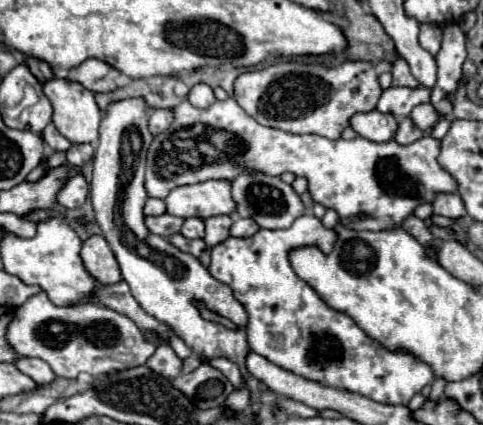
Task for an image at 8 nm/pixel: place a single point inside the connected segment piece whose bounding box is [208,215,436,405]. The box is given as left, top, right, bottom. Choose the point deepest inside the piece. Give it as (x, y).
(288, 323)

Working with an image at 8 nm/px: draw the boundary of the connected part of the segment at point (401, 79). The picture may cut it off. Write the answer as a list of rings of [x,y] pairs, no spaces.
[[[398,55],[394,65],[392,65],[392,85],[402,85],[402,87],[410,87],[410,89],[416,89],[420,83],[412,77],[410,73],[410,67],[406,65],[406,61]]]

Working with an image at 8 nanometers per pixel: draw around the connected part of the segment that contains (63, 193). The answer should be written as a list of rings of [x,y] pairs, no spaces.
[[[82,175],[72,177],[58,193],[58,203],[64,207],[80,207],[88,197],[88,183]]]

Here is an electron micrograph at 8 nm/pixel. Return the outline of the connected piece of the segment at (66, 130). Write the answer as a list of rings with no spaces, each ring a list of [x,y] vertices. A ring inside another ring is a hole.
[[[52,77],[42,85],[42,89],[54,107],[52,123],[66,139],[70,139],[72,143],[94,143],[98,139],[98,105],[90,89],[66,77]]]

